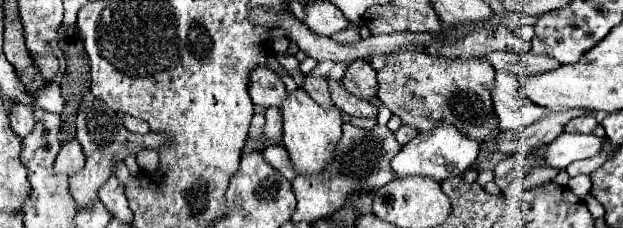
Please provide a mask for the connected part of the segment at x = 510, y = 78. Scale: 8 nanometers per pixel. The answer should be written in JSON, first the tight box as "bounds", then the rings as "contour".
{"bounds":[491,71,551,131],"contour":[[[499,71],[495,75],[491,99],[493,99],[493,109],[497,115],[499,131],[523,129],[551,113],[547,111],[547,107],[539,107],[531,99],[525,99],[521,95],[519,75],[509,73],[509,71]]]}

